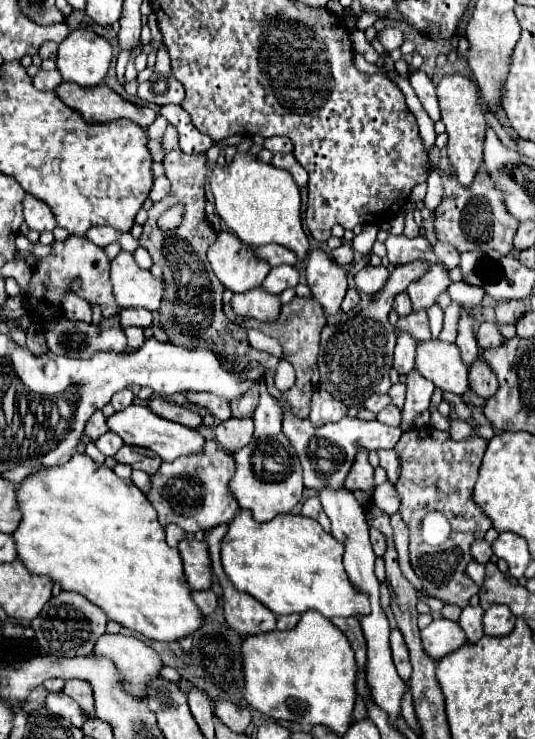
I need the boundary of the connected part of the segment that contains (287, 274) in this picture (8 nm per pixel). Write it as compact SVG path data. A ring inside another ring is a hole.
M279 265L279 267L273 267L269 271L269 275L265 277L263 287L269 293L279 295L287 287L297 287L297 283L299 283L299 271L295 267L291 267L291 265Z

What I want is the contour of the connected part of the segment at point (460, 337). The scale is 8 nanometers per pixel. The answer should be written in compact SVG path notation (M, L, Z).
M463 311L459 317L455 345L459 347L461 357L467 367L479 357L479 349L477 349L477 341L475 341L475 317L469 315L469 311Z

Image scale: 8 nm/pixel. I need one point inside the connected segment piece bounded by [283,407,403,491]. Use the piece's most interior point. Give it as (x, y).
(326, 461)

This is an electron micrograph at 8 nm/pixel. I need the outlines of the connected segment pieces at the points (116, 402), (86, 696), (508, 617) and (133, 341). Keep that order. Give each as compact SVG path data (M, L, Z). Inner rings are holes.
M125 389L125 391L121 391L121 393L115 393L115 395L113 395L111 405L115 407L115 411L121 411L121 409L129 407L129 405L133 403L133 399L135 399L133 391L131 391L131 389Z
M77 679L67 681L63 693L69 695L71 699L75 699L75 701L81 705L83 711L89 711L89 713L95 711L95 707L93 707L93 691L91 691L89 683L85 683L85 681L77 681Z
M491 605L483 613L483 633L491 637L505 637L515 627L515 617L505 605Z
M127 327L123 331L127 335L129 349L137 349L137 347L141 347L141 343L145 343L145 335L143 335L143 329L141 327Z

